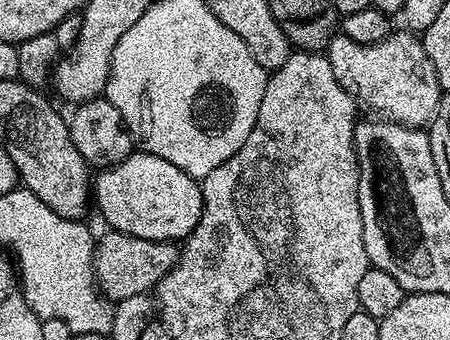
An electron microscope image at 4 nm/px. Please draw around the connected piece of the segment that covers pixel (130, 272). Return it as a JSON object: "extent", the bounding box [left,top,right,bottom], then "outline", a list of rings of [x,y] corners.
{"extent":[93,231,179,302],"outline":[[[105,231],[93,250],[93,272],[100,292],[110,302],[131,299],[131,295],[149,293],[177,265],[179,249],[171,241],[139,239],[126,233]]]}

